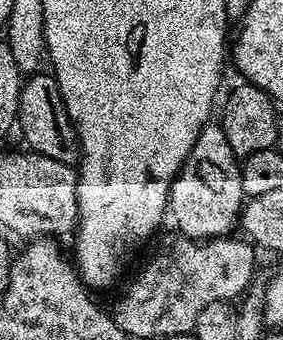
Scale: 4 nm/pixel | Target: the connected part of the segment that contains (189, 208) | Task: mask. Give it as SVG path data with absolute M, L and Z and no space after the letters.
M218 123L205 125L204 130L194 139L194 147L190 147L190 155L184 160L180 174L172 180L172 190L168 193L170 217L176 220L181 234L191 241L211 241L213 237L229 236L237 228L240 210L244 208L246 198L242 191L242 175L240 161L230 151L230 143L226 139L226 131Z

